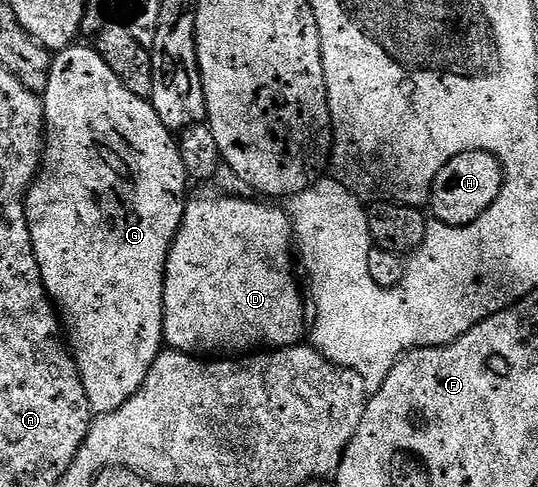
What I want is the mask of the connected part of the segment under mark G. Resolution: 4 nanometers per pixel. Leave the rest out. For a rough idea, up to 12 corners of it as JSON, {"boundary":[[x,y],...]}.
{"boundary":[[96,48],[54,54],[27,191],[96,414],[158,359],[189,183]]}

